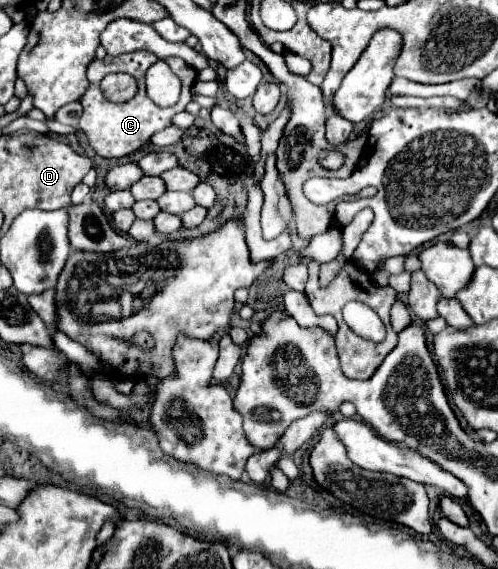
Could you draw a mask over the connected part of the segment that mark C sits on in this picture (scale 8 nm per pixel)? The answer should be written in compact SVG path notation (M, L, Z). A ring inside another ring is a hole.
M134 51L134 53L128 53L128 55L120 55L116 61L118 63L108 63L106 60L94 59L90 63L88 79L90 79L92 89L86 91L86 95L82 97L84 115L82 115L80 125L78 125L78 129L86 135L86 141L94 149L94 153L100 155L100 157L108 157L108 159L118 159L118 157L130 155L132 151L142 147L146 141L150 141L154 133L158 133L158 131L162 131L166 127L172 127L172 117L176 113L184 111L184 107L190 103L190 99L192 99L190 89L192 89L192 83L196 81L196 71L192 67L188 67L182 59L168 57L166 63L170 65L170 69L182 81L182 93L180 93L180 101L174 107L162 109L146 95L146 71L158 61L158 57L154 53L150 53L150 51ZM114 71L124 71L124 73L130 73L130 75L134 75L138 79L138 95L132 101L122 103L122 105L114 105L114 103L104 101L102 91L100 91L100 81L104 78L104 75L114 73Z

